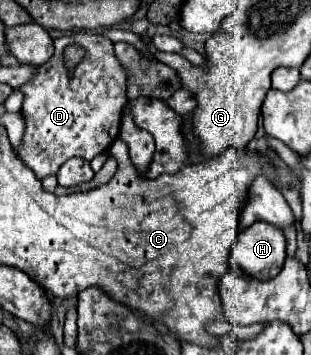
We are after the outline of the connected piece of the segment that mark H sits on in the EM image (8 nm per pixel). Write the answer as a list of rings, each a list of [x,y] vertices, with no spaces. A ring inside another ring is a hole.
[[[256,221],[238,233],[230,261],[256,279],[272,279],[286,259],[286,239],[274,225]]]

